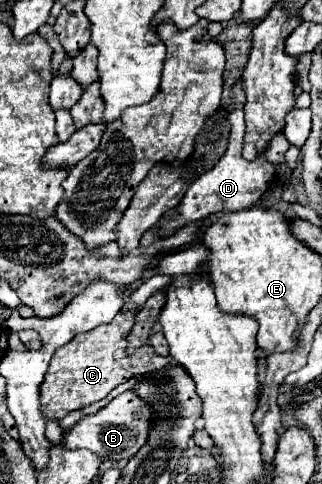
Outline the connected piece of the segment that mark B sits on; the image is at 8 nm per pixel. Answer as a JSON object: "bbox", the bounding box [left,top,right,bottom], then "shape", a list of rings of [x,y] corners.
{"bbox":[57,392,149,468],"shape":[[[123,392],[99,412],[89,414],[81,418],[81,422],[77,422],[75,426],[63,430],[61,442],[57,446],[65,450],[87,448],[99,454],[103,460],[111,460],[113,466],[123,468],[127,460],[147,442],[147,432],[149,432],[149,412],[145,404],[135,396],[135,392]]]}

